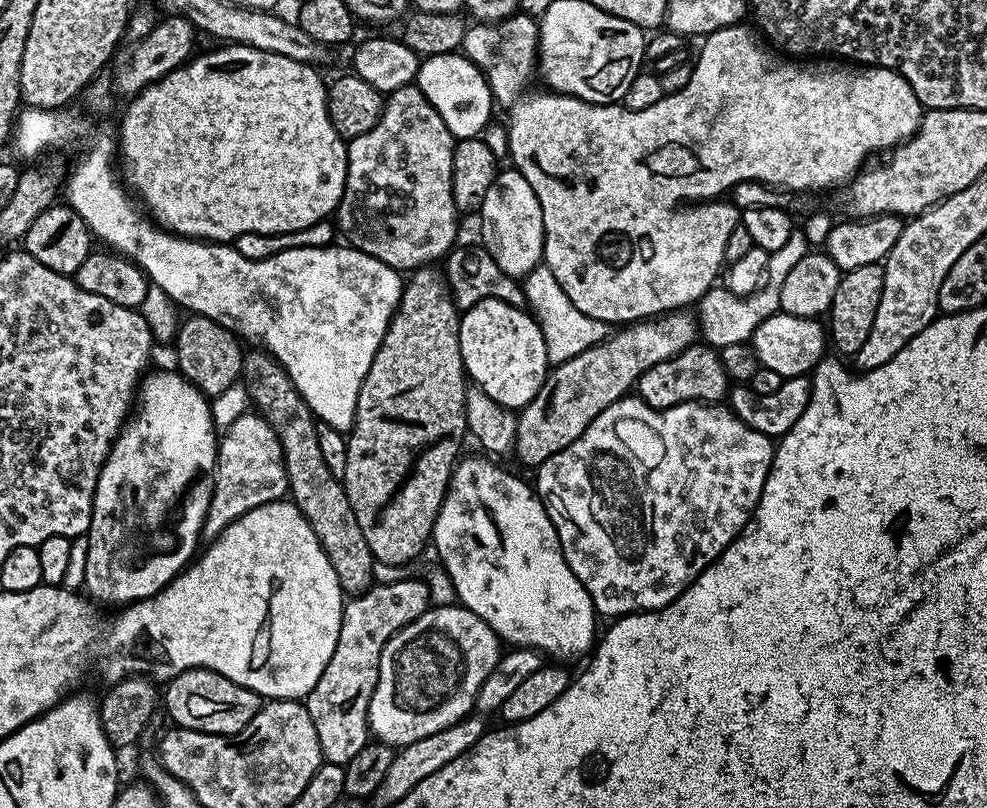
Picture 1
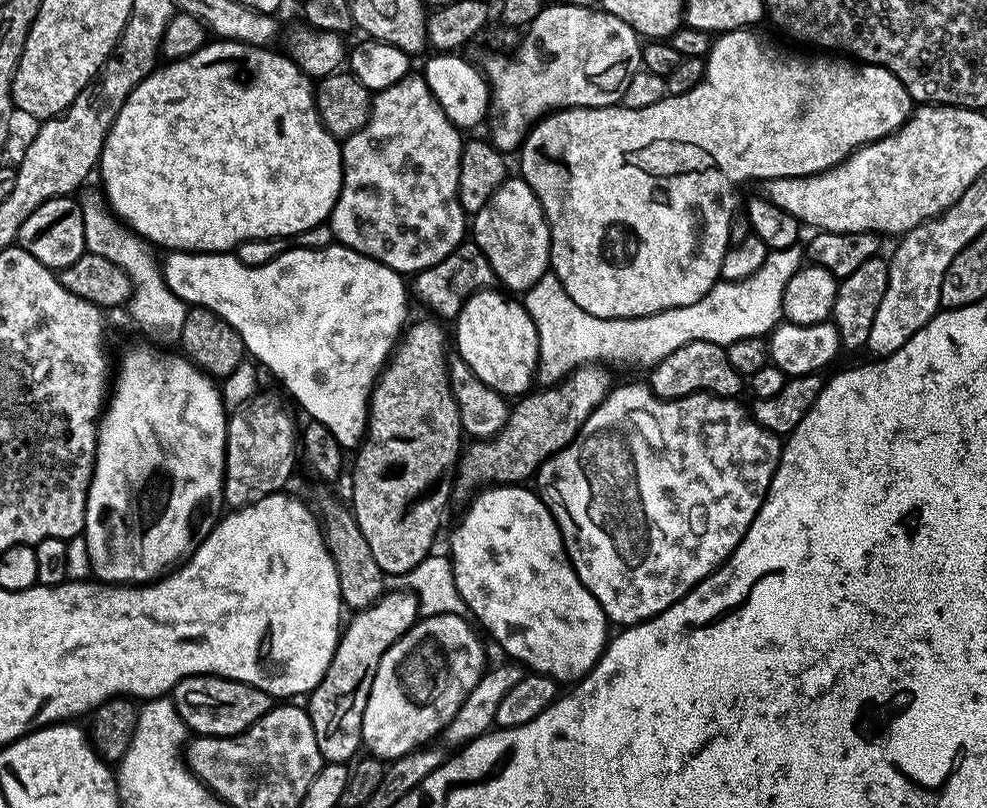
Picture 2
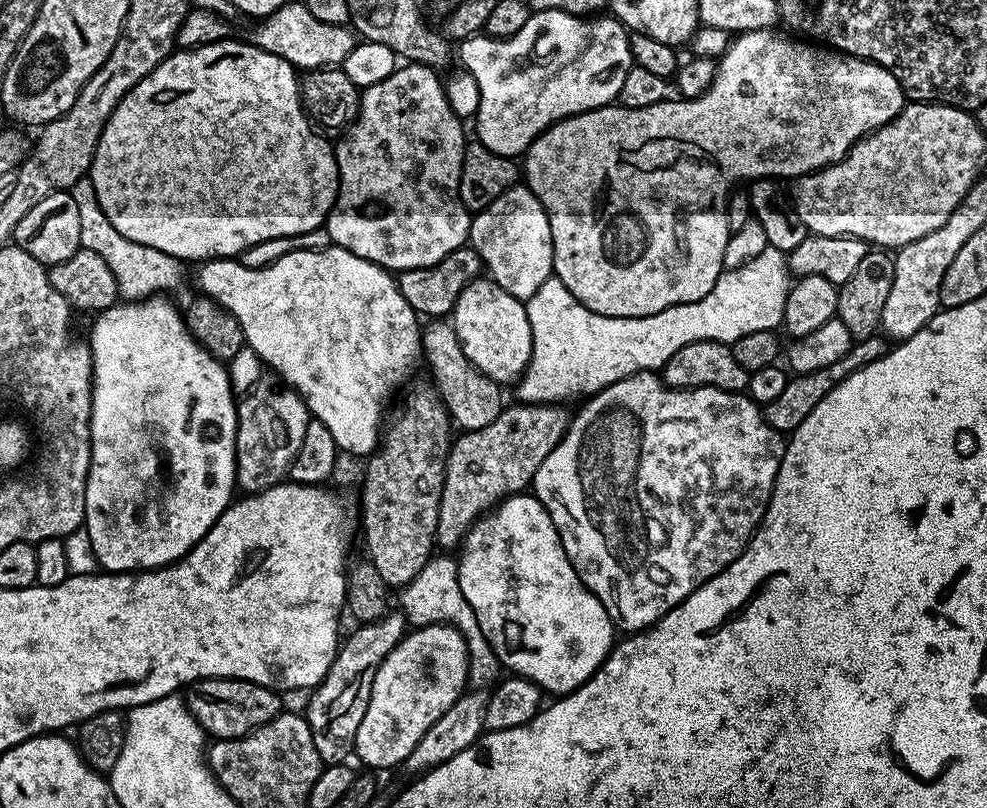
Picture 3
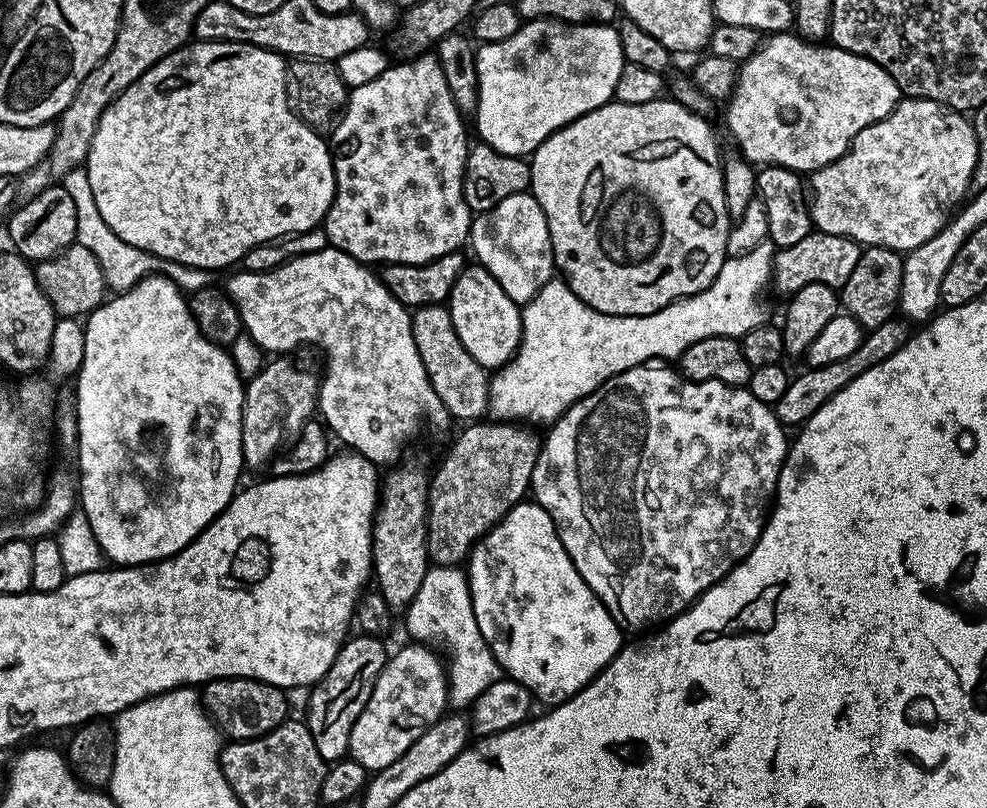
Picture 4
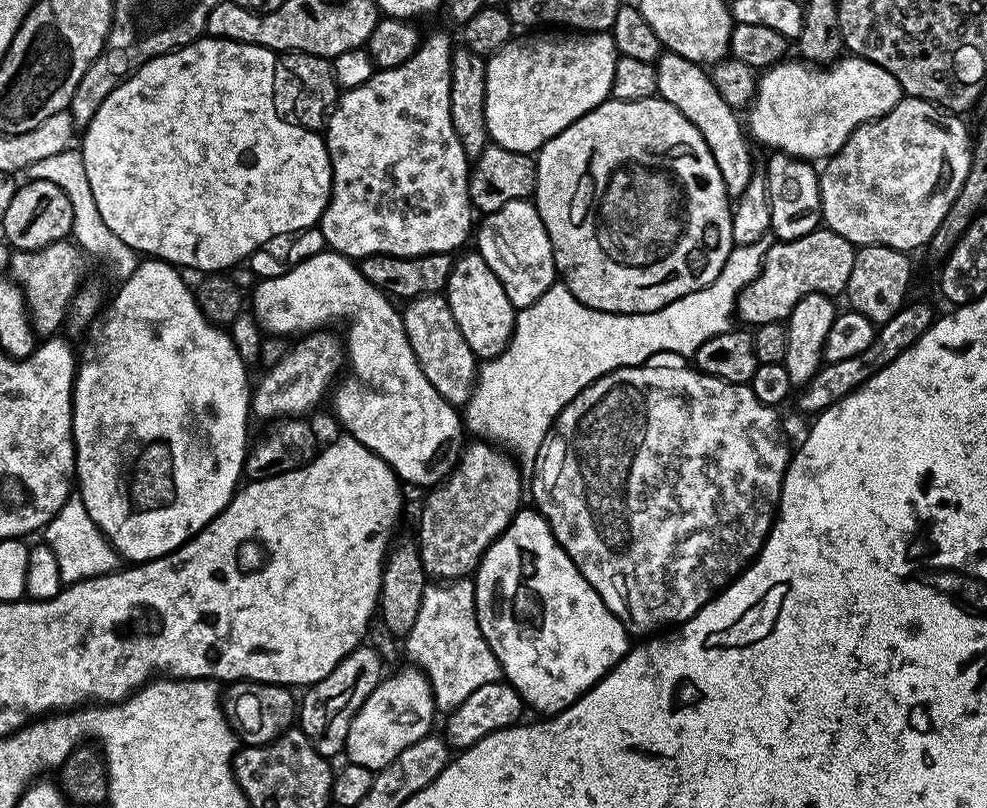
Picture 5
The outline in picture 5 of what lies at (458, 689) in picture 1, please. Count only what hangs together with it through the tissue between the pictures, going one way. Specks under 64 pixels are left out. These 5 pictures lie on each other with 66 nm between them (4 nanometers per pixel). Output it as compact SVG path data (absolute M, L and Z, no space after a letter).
M407 666L401 672L393 671L392 680L381 679L380 684L362 702L354 722L350 722L350 734L346 734L344 752L351 763L373 770L384 768L406 746L414 746L422 737L433 731L432 715L437 715L435 698L432 696L431 682L416 666Z

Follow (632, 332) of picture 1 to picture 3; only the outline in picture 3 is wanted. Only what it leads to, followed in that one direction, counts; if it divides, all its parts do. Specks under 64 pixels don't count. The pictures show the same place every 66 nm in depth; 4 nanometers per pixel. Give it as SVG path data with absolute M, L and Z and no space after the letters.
M523 402L513 405L507 405L489 426L463 431L453 439L439 498L435 543L444 547L441 549L459 547L481 516L509 496L523 493L531 485L539 466L546 462L546 454L550 454L566 434L570 423L570 412L564 409L567 407Z

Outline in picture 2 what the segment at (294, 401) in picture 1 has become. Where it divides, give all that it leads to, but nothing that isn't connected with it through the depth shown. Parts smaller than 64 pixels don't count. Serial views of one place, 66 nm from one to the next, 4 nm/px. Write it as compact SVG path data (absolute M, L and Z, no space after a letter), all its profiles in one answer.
M328 494L320 495L316 504L314 503L317 517L321 522L321 532L324 534L324 544L327 546L328 552L335 563L335 572L338 574L339 594L341 603L352 612L357 612L362 609L368 609L374 602L380 600L384 595L384 572L378 566L378 562L374 559L374 554L370 551L370 546L367 545L366 538L362 535L362 530L358 528L357 520L352 514L351 507L344 501L340 502L336 497Z

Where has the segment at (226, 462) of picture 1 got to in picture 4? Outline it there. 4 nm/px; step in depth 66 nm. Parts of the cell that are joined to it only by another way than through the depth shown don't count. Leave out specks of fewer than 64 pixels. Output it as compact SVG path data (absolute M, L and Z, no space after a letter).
M292 358L269 359L260 372L247 381L242 406L242 454L249 469L267 469L317 411L320 376L288 359Z

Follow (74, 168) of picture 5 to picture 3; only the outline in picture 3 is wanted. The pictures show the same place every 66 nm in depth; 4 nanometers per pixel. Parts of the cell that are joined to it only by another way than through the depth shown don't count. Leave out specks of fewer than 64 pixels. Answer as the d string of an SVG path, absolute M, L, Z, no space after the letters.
M84 177L70 190L74 202L77 203L78 214L81 218L81 233L79 235L80 247L94 251L105 259L118 283L119 297L127 303L136 303L139 300L149 299L157 294L164 294L171 298L172 302L180 309L188 308L195 297L195 291L188 287L185 265L178 259L150 246L142 246L141 243L124 239L118 230L114 229L106 214L102 214L98 206L97 195L91 177Z

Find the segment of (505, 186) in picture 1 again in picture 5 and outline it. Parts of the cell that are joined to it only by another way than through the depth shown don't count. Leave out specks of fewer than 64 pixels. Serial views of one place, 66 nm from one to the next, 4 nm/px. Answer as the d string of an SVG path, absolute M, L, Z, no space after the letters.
M531 199L506 202L502 210L487 213L481 220L484 221L481 224L479 221L474 232L475 251L498 274L498 282L502 282L502 290L506 290L506 298L510 298L513 308L530 307L558 280L552 243L535 203Z

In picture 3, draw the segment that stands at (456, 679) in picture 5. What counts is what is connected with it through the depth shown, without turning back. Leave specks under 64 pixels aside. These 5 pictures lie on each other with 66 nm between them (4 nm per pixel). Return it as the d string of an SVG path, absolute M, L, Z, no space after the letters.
M438 554L428 560L426 566L399 591L399 607L402 609L405 619L413 627L424 627L432 624L449 624L459 630L467 642L468 648L468 681L471 687L483 689L489 687L498 677L500 663L493 654L485 635L482 634L478 620L474 612L470 610L470 604L466 602L462 594L460 583L457 581L458 562L448 554Z

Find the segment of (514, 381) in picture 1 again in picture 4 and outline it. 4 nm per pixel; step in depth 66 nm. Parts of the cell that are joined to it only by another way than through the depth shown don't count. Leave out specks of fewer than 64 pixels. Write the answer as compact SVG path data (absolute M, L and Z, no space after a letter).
M469 263L458 274L458 282L454 282L454 290L448 295L446 307L454 322L454 330L458 330L458 338L462 338L462 346L485 370L495 370L509 364L516 355L522 338L521 305L515 304L498 286L498 282L479 263Z

